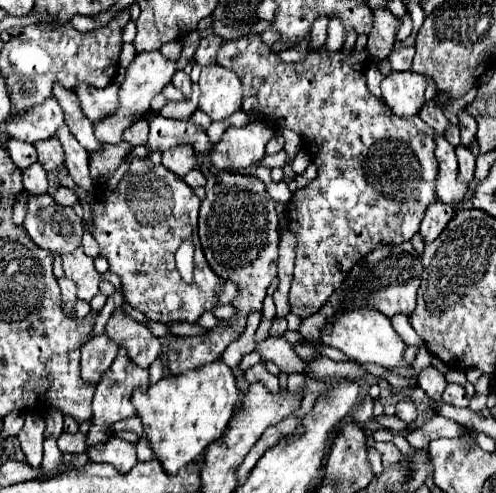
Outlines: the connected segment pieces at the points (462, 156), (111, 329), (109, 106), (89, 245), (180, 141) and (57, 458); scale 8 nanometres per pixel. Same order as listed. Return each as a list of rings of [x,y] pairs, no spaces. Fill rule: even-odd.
[[[459,145],[457,147],[457,159],[459,159],[459,181],[463,183],[471,183],[473,181],[473,171],[475,171],[475,155],[465,147]]]
[[[121,309],[113,311],[103,333],[113,343],[117,343],[119,349],[125,349],[129,361],[137,367],[149,369],[161,353],[159,339],[147,327],[125,315]]]
[[[79,83],[75,87],[75,93],[79,97],[83,115],[89,117],[91,121],[105,119],[105,115],[111,115],[117,109],[117,89],[119,89],[117,83],[109,83],[103,89]]]
[[[85,227],[85,235],[83,235],[83,251],[85,251],[85,255],[89,255],[89,257],[99,257],[99,245],[97,245],[97,241],[93,241],[91,239],[91,231],[89,231],[89,227]]]
[[[155,115],[149,119],[149,147],[151,151],[165,151],[177,145],[191,145],[195,153],[211,149],[209,137],[203,127],[197,127],[193,121],[175,121]]]
[[[47,439],[43,444],[43,475],[53,475],[59,471],[61,465],[61,451],[57,446],[56,439]]]

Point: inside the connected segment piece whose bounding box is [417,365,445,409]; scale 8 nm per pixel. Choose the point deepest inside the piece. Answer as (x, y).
(431, 381)

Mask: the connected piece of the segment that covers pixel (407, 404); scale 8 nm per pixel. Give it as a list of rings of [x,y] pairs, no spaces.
[[[401,401],[397,403],[397,413],[395,413],[401,421],[405,423],[413,423],[415,417],[417,417],[417,409],[415,409],[415,403],[411,401]]]

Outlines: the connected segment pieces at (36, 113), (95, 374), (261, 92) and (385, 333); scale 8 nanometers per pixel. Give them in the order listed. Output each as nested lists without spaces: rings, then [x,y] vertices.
[[[49,97],[41,105],[33,105],[17,115],[11,115],[5,121],[5,133],[17,141],[37,143],[53,137],[57,133],[57,127],[61,127],[61,123],[63,111],[57,99]]]
[[[105,335],[90,339],[81,349],[81,379],[85,383],[97,383],[101,373],[105,373],[117,355],[117,347],[107,343]]]
[[[251,33],[247,37],[241,37],[241,39],[235,39],[235,41],[227,41],[219,47],[219,55],[217,55],[217,61],[221,67],[227,67],[231,71],[235,71],[243,83],[243,107],[241,111],[245,111],[251,119],[249,123],[257,123],[257,121],[263,121],[267,123],[269,127],[273,129],[291,129],[295,131],[301,141],[303,141],[303,147],[311,147],[309,153],[311,153],[311,159],[317,167],[317,177],[301,187],[289,201],[287,205],[287,213],[289,213],[289,229],[297,235],[297,247],[295,247],[295,273],[293,273],[293,283],[291,283],[291,295],[289,295],[289,301],[291,301],[291,313],[295,313],[297,317],[305,319],[313,313],[317,313],[321,309],[321,305],[333,295],[335,289],[341,287],[341,283],[345,281],[347,273],[353,269],[353,265],[357,261],[361,261],[363,257],[367,257],[371,251],[375,251],[379,245],[401,245],[405,241],[409,241],[417,231],[419,231],[419,223],[425,215],[425,209],[435,201],[435,191],[433,191],[433,181],[437,177],[437,159],[433,155],[433,129],[421,121],[419,115],[415,117],[395,117],[389,107],[377,99],[375,95],[369,93],[368,88],[366,87],[365,82],[365,72],[366,68],[364,65],[361,65],[361,57],[367,57],[367,49],[363,51],[351,51],[351,53],[343,53],[343,51],[337,51],[337,53],[329,53],[323,47],[319,47],[317,51],[313,47],[307,47],[307,55],[297,61],[297,63],[283,63],[277,53],[273,53],[271,47],[267,47],[261,39],[259,33]]]
[[[365,307],[365,309],[347,309],[339,311],[331,323],[325,325],[321,341],[329,347],[341,349],[349,359],[357,363],[377,363],[387,369],[399,369],[403,367],[403,349],[405,343],[391,327],[391,321],[381,315],[377,309]]]

